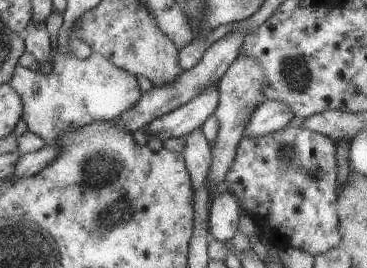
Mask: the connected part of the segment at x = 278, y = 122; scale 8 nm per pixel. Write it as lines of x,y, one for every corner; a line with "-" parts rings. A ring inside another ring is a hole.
267,99
252,114
246,126
244,136
262,137
285,128
294,118
293,111
284,102

